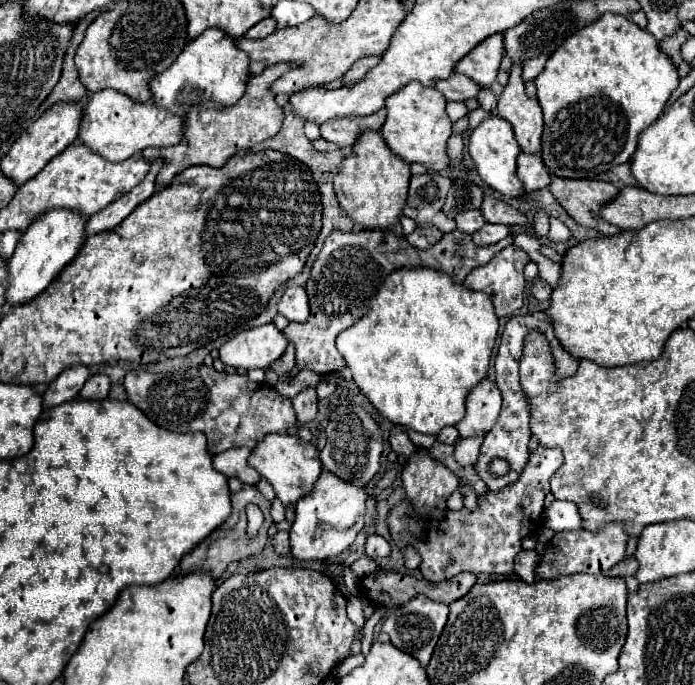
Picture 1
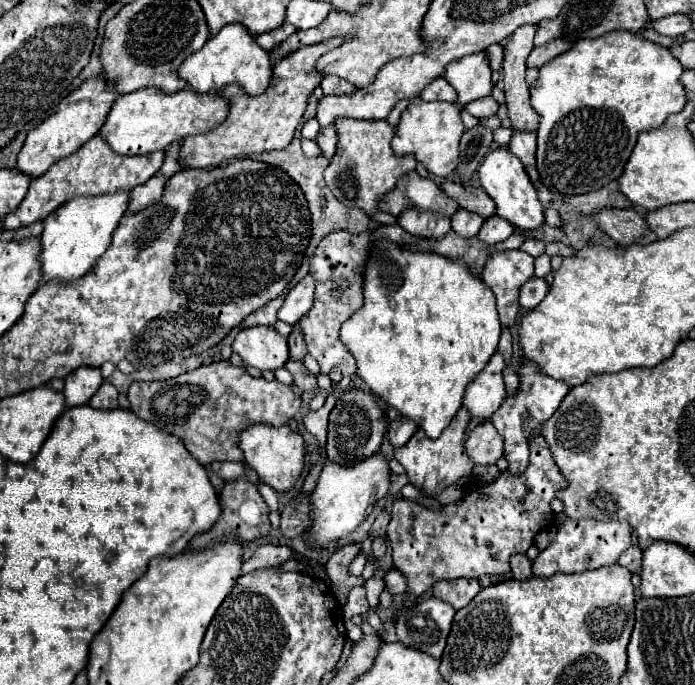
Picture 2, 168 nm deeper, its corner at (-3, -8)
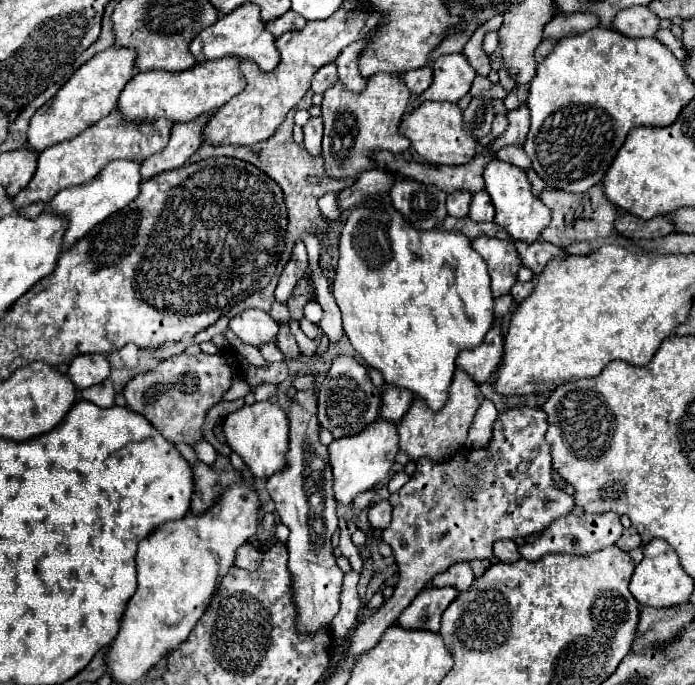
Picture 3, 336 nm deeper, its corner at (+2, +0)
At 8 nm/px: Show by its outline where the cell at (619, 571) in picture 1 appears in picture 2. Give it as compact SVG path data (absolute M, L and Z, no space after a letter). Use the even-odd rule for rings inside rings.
M638 546L628 548L628 550L620 556L618 564L624 566L624 568L628 568L632 574L640 574L640 570L642 570L642 550L640 550Z

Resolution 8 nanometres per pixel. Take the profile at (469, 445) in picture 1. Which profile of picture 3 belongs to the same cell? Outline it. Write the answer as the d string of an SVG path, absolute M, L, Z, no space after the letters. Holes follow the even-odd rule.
M483 400L483 404L479 406L473 424L469 428L469 438L467 438L467 446L469 448L485 448L491 440L493 434L493 422L497 418L497 408L493 406L491 400Z

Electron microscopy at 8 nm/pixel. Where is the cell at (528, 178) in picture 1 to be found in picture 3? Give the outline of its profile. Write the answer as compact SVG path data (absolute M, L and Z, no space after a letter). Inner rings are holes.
M521 104L519 108L507 112L507 118L509 118L509 126L495 140L495 144L493 144L495 152L501 150L507 144L517 144L517 146L523 146L525 144L525 136L529 132L529 108L525 104Z

